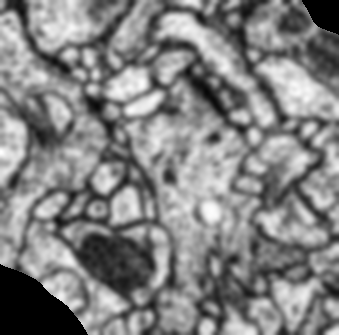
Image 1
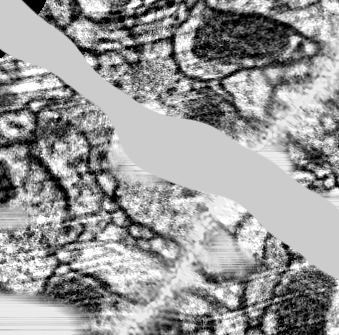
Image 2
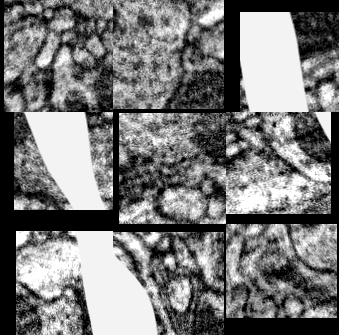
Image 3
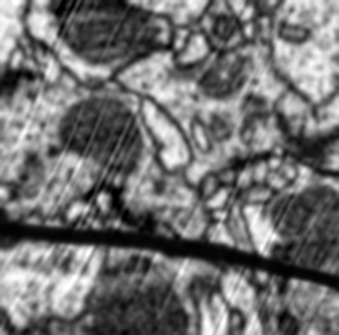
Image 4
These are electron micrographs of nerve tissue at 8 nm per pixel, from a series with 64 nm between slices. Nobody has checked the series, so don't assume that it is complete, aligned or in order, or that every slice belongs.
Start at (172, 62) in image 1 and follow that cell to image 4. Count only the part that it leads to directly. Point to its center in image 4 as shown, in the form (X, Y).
(218, 234)

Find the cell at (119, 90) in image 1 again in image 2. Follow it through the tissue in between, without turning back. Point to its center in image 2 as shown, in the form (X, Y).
(251, 240)

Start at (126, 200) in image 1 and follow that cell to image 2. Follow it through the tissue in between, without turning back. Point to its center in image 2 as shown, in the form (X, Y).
(249, 89)

